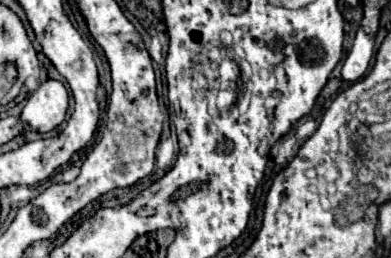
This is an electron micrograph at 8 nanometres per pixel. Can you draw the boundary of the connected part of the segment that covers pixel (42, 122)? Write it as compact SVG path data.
M46 81L34 91L34 95L28 99L30 103L30 127L42 127L36 131L46 133L56 129L66 119L68 109L68 91L60 81Z

